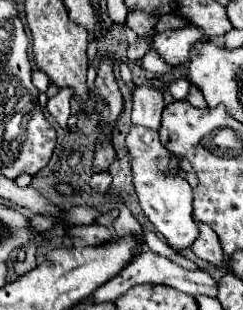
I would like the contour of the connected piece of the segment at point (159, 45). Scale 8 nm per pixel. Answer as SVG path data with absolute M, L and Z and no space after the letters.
M196 26L168 30L152 38L152 50L158 52L164 62L168 62L170 66L176 66L180 62L188 62L190 46L196 40L204 40L204 38L206 36Z

